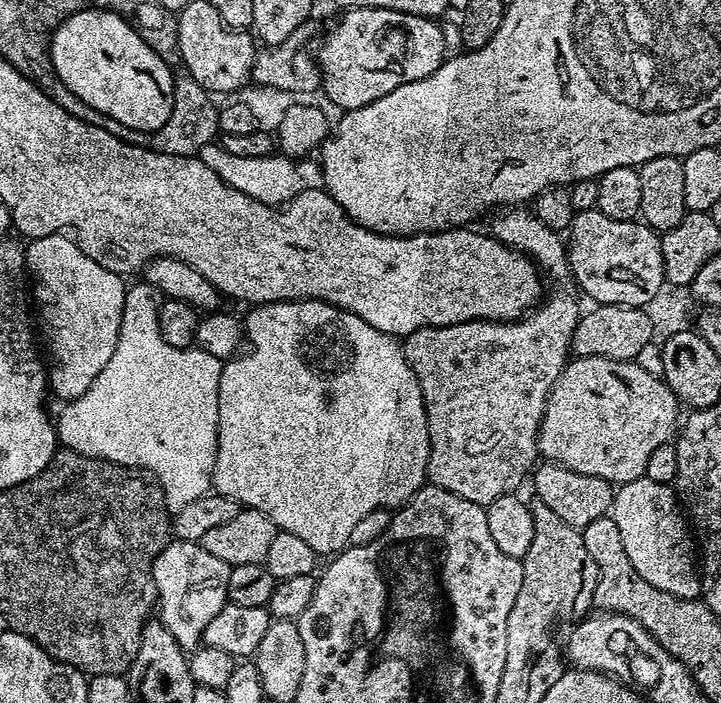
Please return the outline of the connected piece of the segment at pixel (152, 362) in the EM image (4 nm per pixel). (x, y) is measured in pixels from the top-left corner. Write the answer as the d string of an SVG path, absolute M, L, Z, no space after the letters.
M139 282L124 293L122 330L110 362L94 378L90 390L76 400L67 401L55 421L59 443L69 452L109 460L123 468L144 468L156 477L164 491L164 503L175 514L198 498L209 495L212 471L216 469L216 431L218 430L218 382L222 361L198 347L170 346L158 330L162 297L154 286Z

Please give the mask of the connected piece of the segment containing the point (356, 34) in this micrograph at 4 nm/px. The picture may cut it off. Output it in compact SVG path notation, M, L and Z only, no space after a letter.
M349 8L341 16L318 51L322 92L340 110L361 108L398 86L426 78L446 59L442 30L435 19L381 8Z

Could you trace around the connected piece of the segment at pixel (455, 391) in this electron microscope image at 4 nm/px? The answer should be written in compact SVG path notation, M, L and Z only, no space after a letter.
M513 206L497 216L500 217L493 222L491 235L504 247L531 256L546 276L548 271L553 284L552 288L550 284L546 299L515 322L468 320L465 324L454 326L419 328L402 344L408 365L418 378L418 386L422 386L426 406L432 447L428 459L428 480L442 490L450 490L450 494L458 494L458 498L466 498L466 502L485 506L503 496L513 495L516 487L529 479L538 460L536 440L544 420L544 407L554 382L570 359L574 330L582 315L582 307L576 301L578 288L570 275L568 249L561 233L547 228L536 217L535 211L524 206Z

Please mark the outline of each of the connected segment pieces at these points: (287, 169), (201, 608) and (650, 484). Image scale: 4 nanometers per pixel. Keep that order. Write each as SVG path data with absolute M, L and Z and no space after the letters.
M216 142L202 146L198 155L202 162L206 162L206 166L210 166L210 170L214 170L224 179L224 183L263 204L279 206L308 188L324 188L324 172L312 158L293 158L283 154L262 158L238 158L238 154L230 154Z
M177 540L165 543L162 554L152 563L150 579L156 583L156 595L160 616L159 623L174 634L174 642L185 650L201 647L204 632L214 622L214 614L229 603L228 583L230 566L222 558L214 558L210 550L194 540Z
M646 475L634 482L619 485L612 498L610 515L614 526L618 526L618 534L622 534L622 546L626 546L626 558L630 558L630 566L634 566L634 570L638 570L638 574L642 574L642 578L646 578L650 586L666 594L674 594L674 598L679 600L694 600L701 595L698 560L694 555L693 541L690 539L690 528L682 515L678 497L669 485L652 481Z

